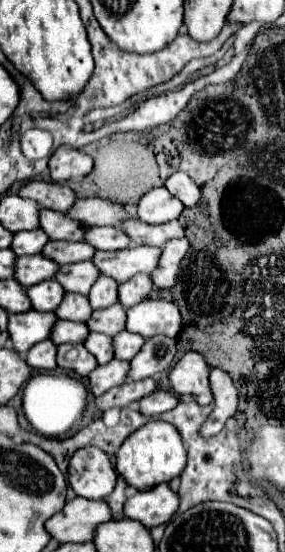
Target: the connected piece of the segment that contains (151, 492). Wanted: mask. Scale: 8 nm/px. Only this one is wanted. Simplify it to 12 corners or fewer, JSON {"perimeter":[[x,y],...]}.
{"perimeter":[[169,483],[137,491],[125,517],[145,527],[167,523],[179,511],[181,495]]}

